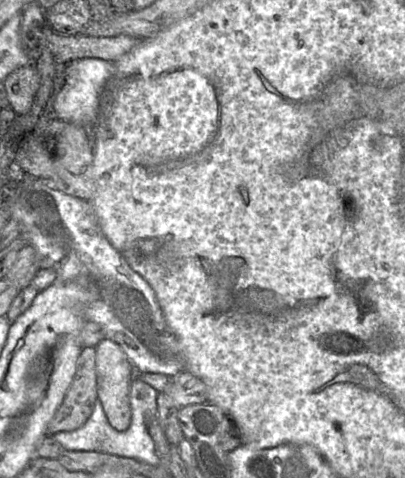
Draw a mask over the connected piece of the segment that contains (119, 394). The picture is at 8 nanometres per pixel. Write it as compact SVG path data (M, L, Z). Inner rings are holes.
M104 339L96 347L96 373L98 398L109 424L117 431L126 431L132 418L129 392L131 381L135 377L134 366L117 343Z

